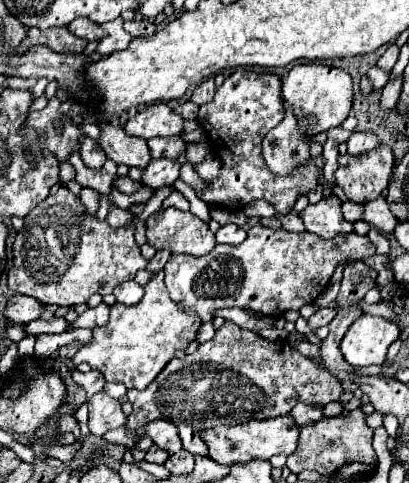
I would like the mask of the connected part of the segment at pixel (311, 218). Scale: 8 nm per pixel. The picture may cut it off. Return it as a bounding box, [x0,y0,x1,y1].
[298,195,352,239]

